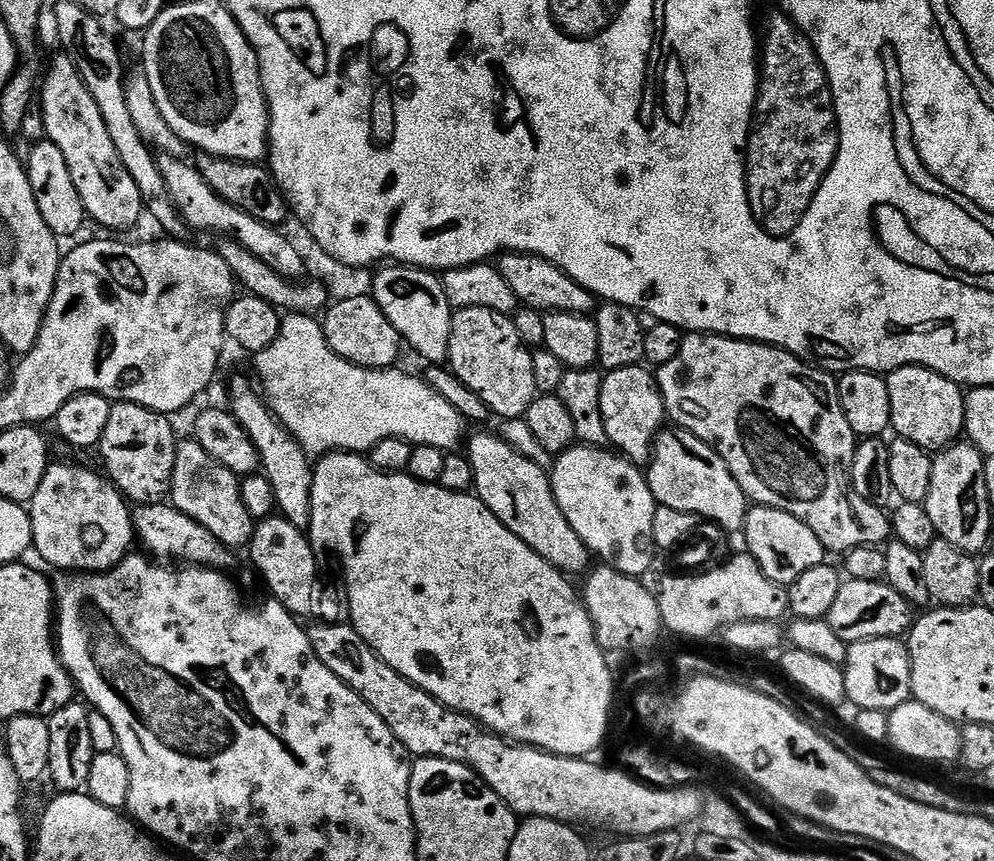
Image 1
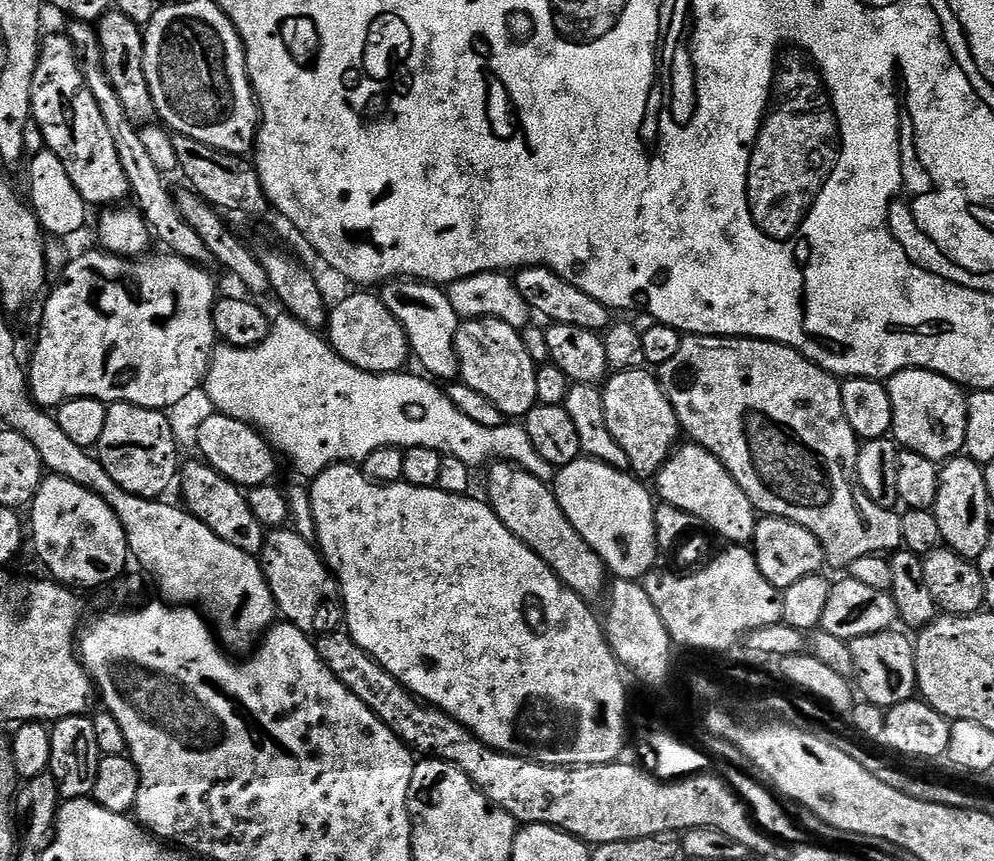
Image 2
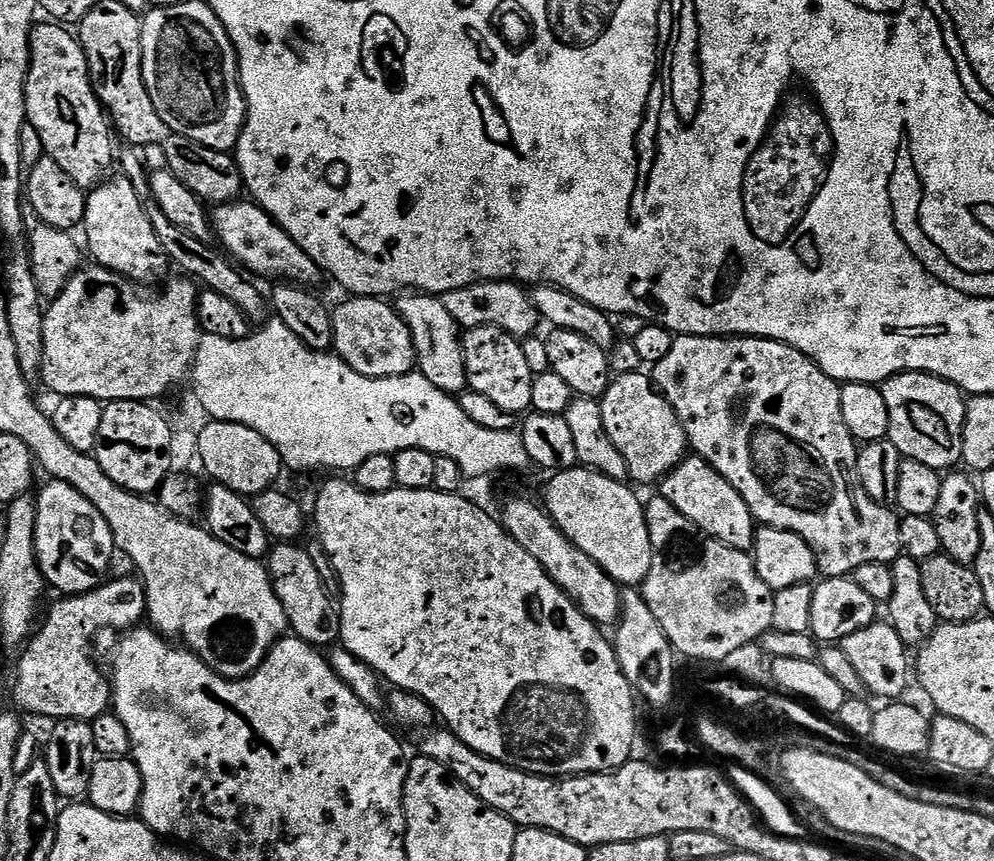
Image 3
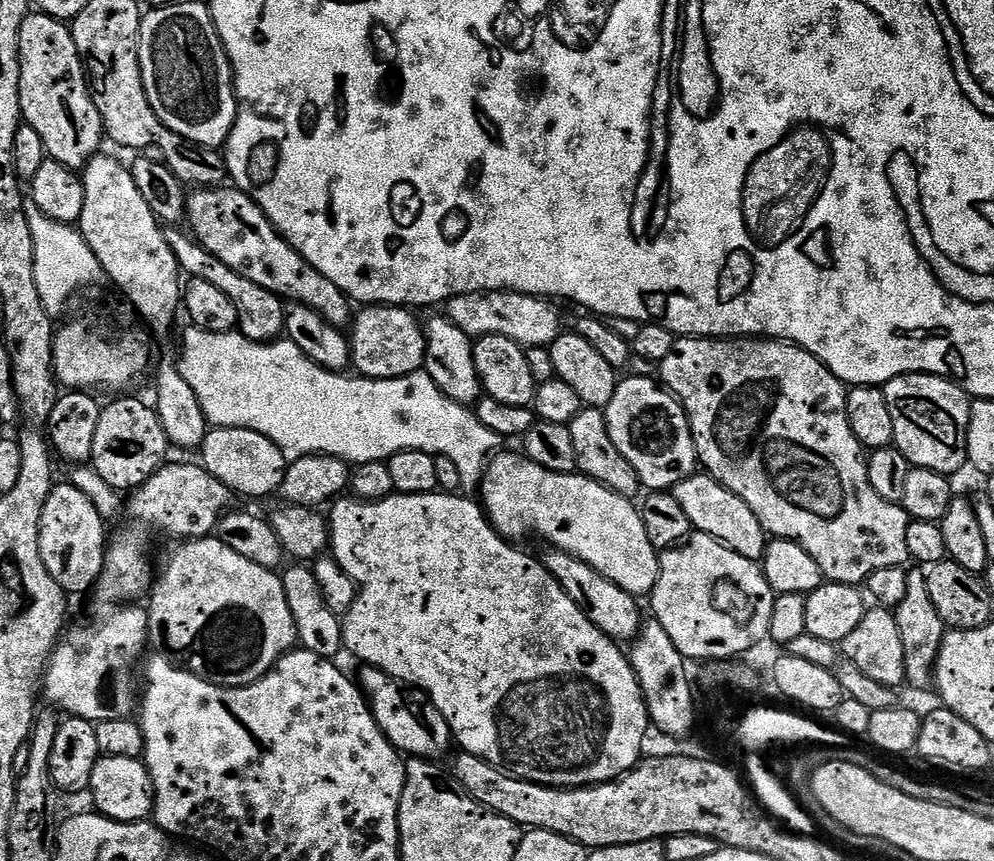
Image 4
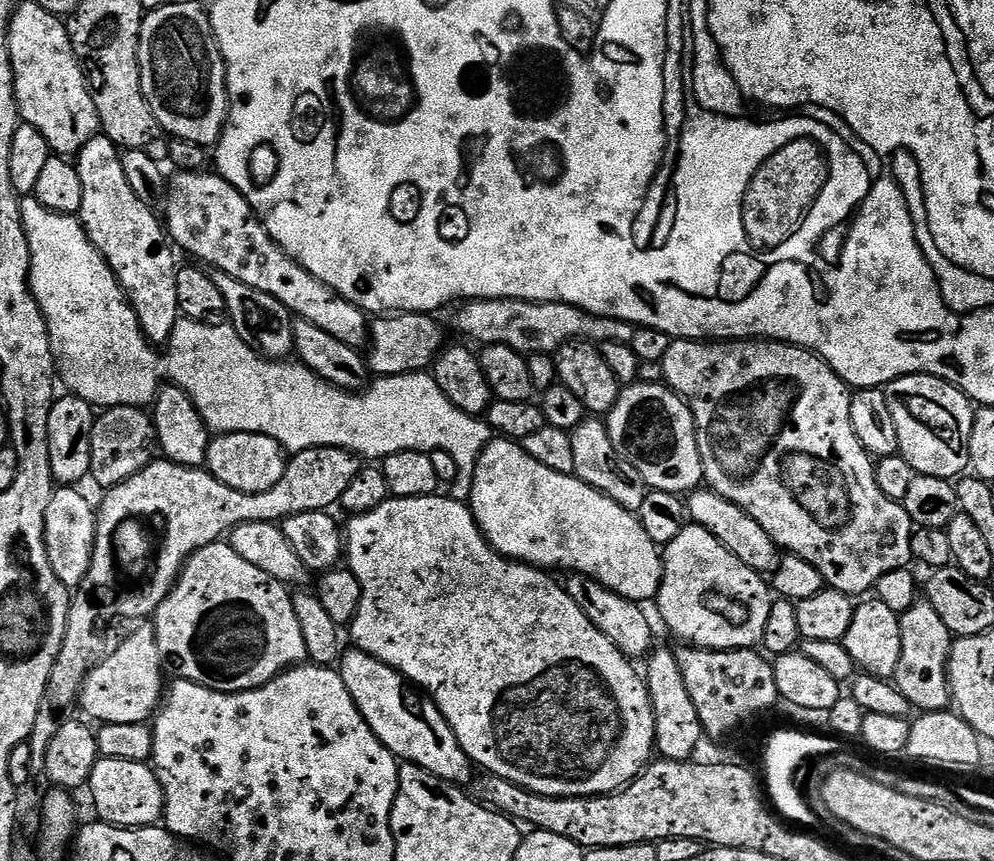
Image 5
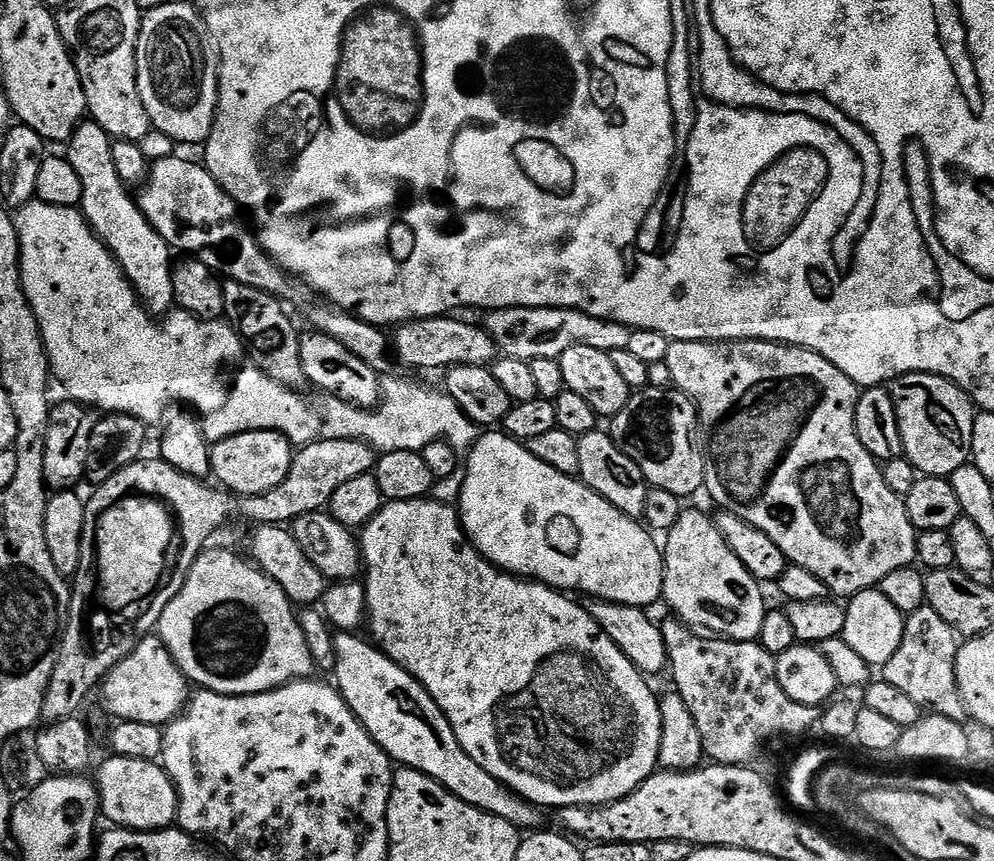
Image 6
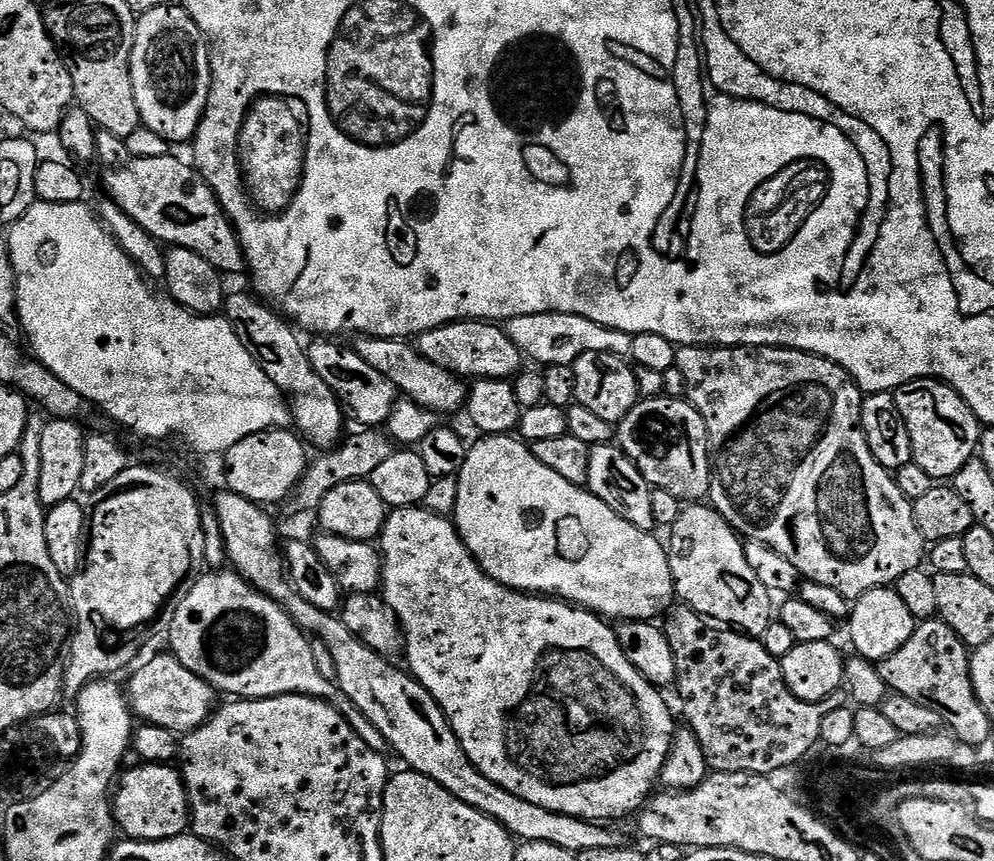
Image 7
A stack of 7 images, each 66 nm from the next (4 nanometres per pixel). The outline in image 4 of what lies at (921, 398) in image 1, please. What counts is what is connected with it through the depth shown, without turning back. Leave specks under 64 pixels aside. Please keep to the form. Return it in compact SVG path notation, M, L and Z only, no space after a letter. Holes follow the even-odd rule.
M914 372L910 376L899 376L883 385L886 406L890 406L890 422L894 422L892 435L894 446L905 456L913 468L925 468L951 477L960 467L968 464L968 427L970 426L970 397L959 384L945 380L942 376L928 376L925 372Z

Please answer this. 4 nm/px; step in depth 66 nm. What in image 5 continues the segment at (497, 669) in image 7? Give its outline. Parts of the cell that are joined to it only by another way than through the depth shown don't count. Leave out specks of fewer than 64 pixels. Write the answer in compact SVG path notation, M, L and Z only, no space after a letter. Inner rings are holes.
M444 495L389 498L382 502L382 506L349 519L352 521L348 528L346 524L346 567L360 583L360 605L356 607L350 625L352 640L356 643L353 645L400 672L431 696L446 718L450 730L454 730L462 750L477 769L498 778L506 778L528 792L543 796L610 796L620 791L648 767L654 756L656 723L645 677L641 673L639 676L632 669L633 661L623 656L614 642L610 642L610 638L606 638L606 634L602 634L602 630L590 622L578 602L570 598L567 587L561 581L559 584L551 580L548 577L551 575L543 568L508 560L502 553L496 552L480 533L471 507L463 499L451 500Z

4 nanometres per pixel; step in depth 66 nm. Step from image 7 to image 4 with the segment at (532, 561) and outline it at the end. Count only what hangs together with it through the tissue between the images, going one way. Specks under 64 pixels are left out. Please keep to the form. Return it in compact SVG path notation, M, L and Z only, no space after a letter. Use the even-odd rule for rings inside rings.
M503 452L488 461L478 489L488 521L501 536L516 538L512 536L528 536L536 531L542 539L549 540L547 543L551 547L560 548L563 552L570 553L575 560L586 562L591 568L598 570L598 574L610 578L610 582L614 582L631 596L647 597L654 590L660 573L658 549L652 545L646 534L639 507L629 497L594 482L588 476L558 474L538 466L538 462L523 454L515 456L512 452Z

